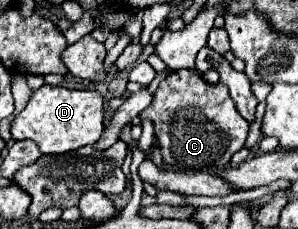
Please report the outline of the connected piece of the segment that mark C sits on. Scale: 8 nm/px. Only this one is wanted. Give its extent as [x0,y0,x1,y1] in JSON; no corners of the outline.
[142,69,248,175]

